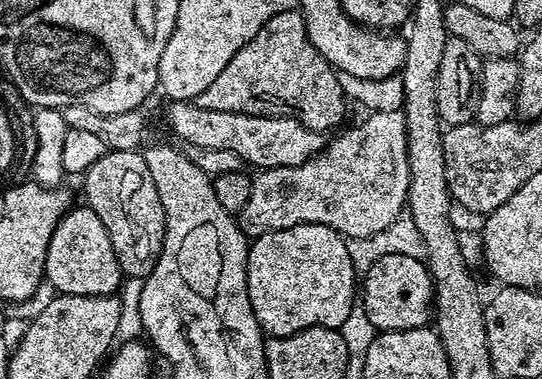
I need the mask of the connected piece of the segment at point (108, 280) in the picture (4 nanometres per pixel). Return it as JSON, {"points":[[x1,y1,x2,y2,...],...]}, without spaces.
{"points":[[89,206,71,207,61,223,54,228,46,255,45,279,63,296,113,296,119,291,124,277,112,250,112,238,104,230,104,222,96,218]]}

